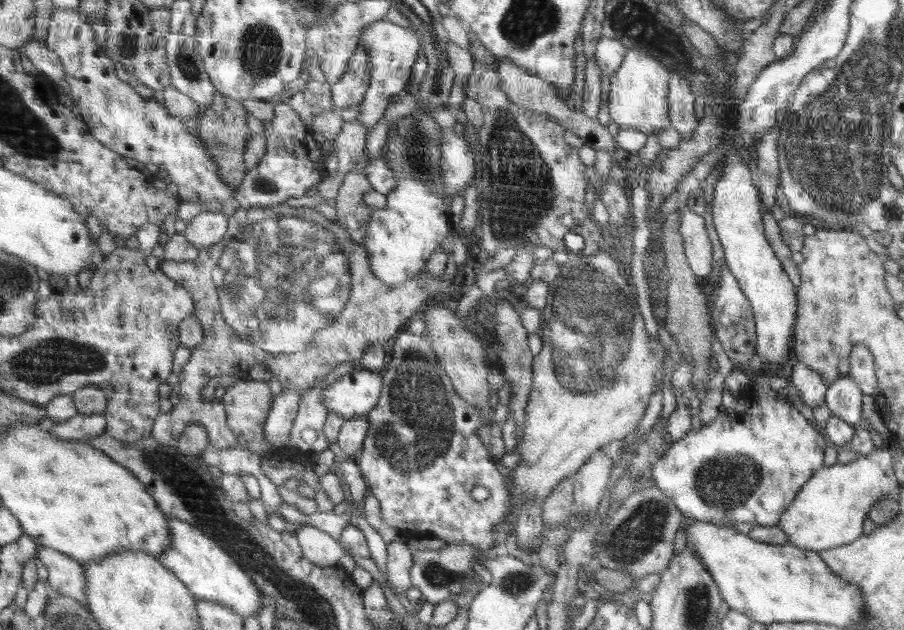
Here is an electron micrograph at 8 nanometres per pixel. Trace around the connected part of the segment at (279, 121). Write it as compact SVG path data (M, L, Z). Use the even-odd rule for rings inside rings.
M280 100L273 102L274 116L271 121L262 122L264 136L267 139L267 154L256 168L247 170L244 184L237 188L236 199L242 208L267 207L282 204L288 198L302 196L310 190L322 172L327 174L322 162L322 154L318 154L313 136L308 134L302 124L302 117L290 104ZM316 152L316 154L314 154Z

